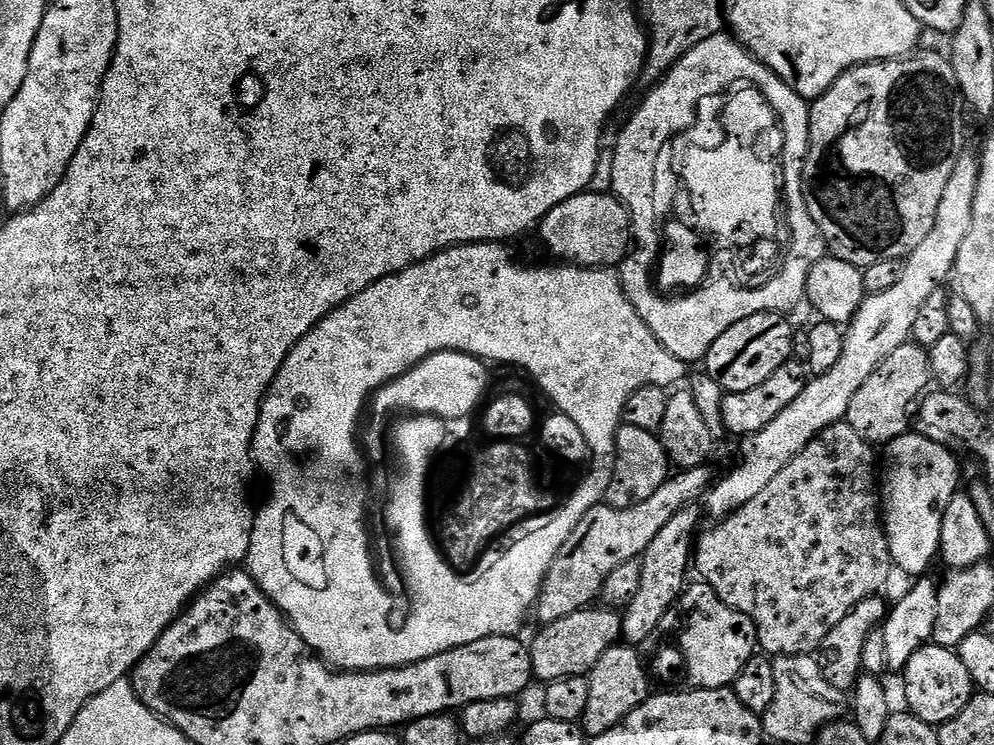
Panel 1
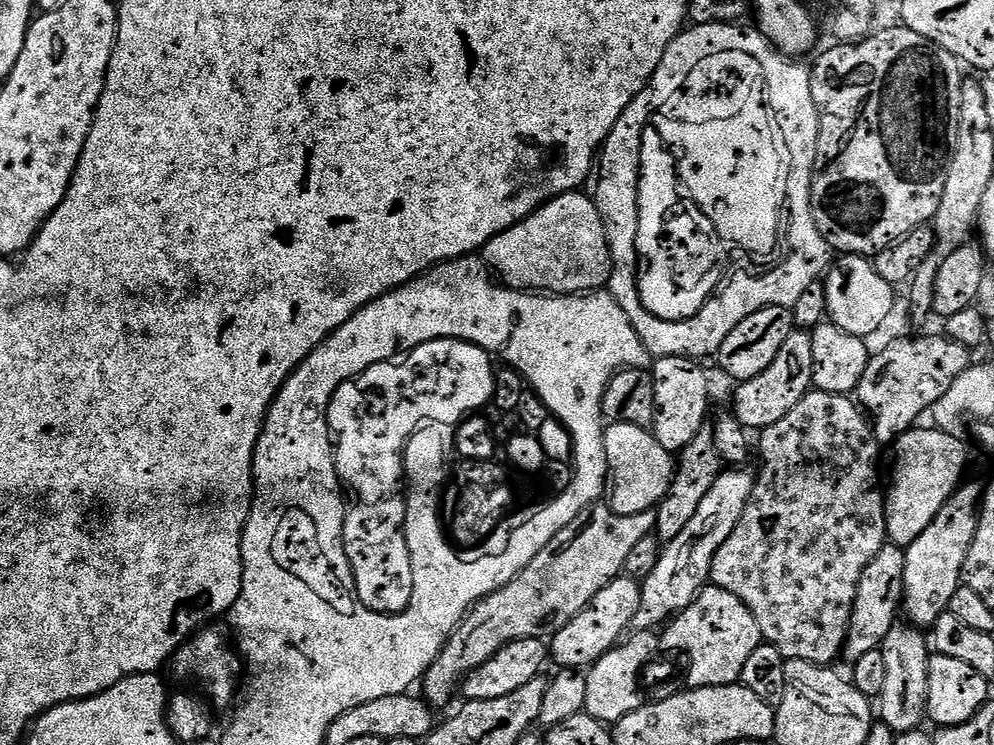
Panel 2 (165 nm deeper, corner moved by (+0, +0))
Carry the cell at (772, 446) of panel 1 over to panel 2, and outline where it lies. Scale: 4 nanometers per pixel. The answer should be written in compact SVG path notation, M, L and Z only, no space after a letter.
M746 470L730 471L734 472L721 471L714 486L710 486L710 494L702 498L698 514L690 518L690 526L686 526L678 538L667 541L658 566L654 566L654 574L642 581L642 602L638 614L632 619L633 629L656 630L667 625L672 617L690 607L709 583L714 554L718 554L722 542L730 538L734 526L738 526L758 483L753 473L751 476L748 472L742 472Z

